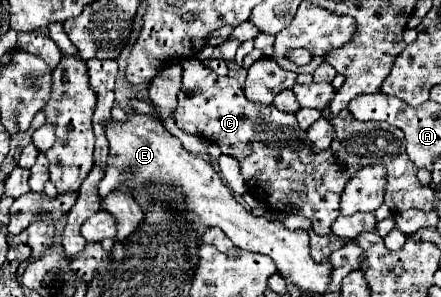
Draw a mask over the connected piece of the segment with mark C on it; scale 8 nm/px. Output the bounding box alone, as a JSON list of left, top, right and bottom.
[175,59,351,235]

